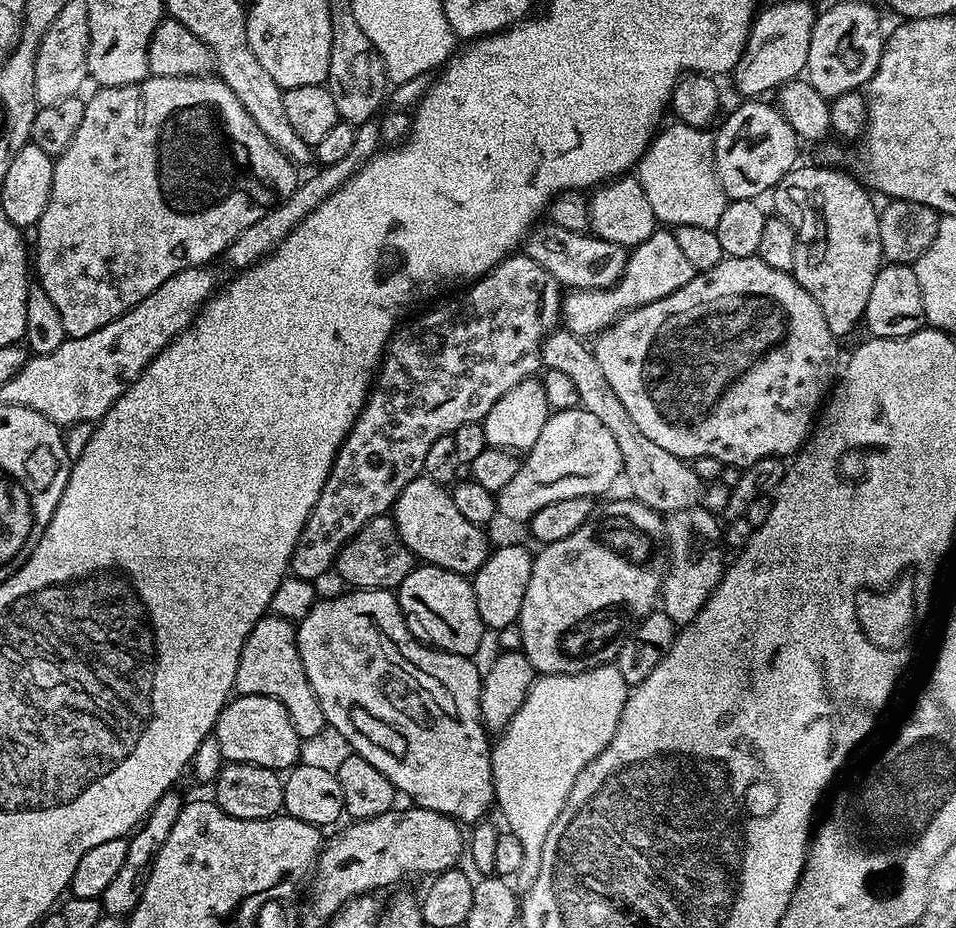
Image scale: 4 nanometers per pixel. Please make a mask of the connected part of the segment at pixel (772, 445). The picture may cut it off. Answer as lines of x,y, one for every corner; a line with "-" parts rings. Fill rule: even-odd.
755,255
723,258
712,269
697,271
692,280
686,282
686,286
674,290
674,294
666,294
666,298
658,298
654,302
643,304
641,308
634,308
617,316
595,337
591,350
596,355
602,374
606,374
606,382
610,382
610,390
614,390
618,402
626,406
626,414
634,418
634,426
638,426
638,430
642,430
642,434
646,434
650,442
662,446
662,450
670,450
670,454
674,454
679,460
691,462
698,458
718,458
718,462
743,470
762,458
788,458
803,449
814,427
818,409
825,403
838,372
836,344
838,338
830,330
830,326
826,326
826,318
822,318
822,309
818,302
814,302
814,298
810,298
810,294
802,290
796,277
791,272
766,266
766,262

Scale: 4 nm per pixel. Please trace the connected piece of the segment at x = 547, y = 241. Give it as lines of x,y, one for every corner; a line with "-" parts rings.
550,222
537,223
529,231
522,248
531,260
538,262
542,270
556,279
557,284
568,290
609,287
623,272
624,263
628,260
628,252
622,245
591,234
564,230

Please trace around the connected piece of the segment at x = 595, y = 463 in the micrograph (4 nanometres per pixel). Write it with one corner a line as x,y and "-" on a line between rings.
579,406
562,408
549,415
546,426
542,426
542,434
538,434
538,442
520,460
520,469
506,486
496,496
496,506
501,517
508,520
521,520
527,522
542,506
550,506
550,502
562,502
562,498
582,498
590,496
599,498
615,480
622,476
622,454
618,454
618,442
610,435
610,430
602,426
590,410

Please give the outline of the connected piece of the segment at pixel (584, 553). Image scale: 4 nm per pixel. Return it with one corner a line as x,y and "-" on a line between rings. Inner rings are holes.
625,498
625,500
612,500
609,504
604,504
593,511
591,517
578,526
576,532
570,534
568,538
562,538
562,542
545,544
535,553
532,569
530,570
530,582
526,585
526,598
522,598
522,610
518,627
522,634
522,651
524,656
532,664
537,673
553,676
554,674
574,674
582,670
597,668
599,664
607,664
615,661
620,644
623,642
626,633
635,628
649,612
657,607
660,594
661,581
657,579
656,568
648,564
652,560
652,555
656,552
656,547
661,547
664,539
664,521
661,513
650,510
642,506
636,500

